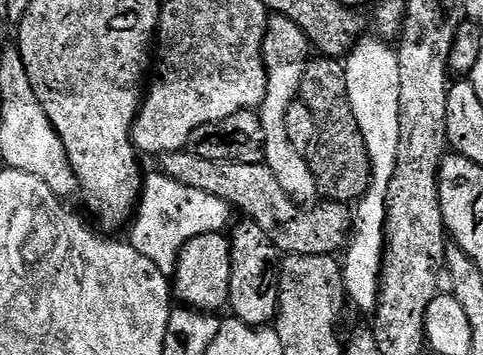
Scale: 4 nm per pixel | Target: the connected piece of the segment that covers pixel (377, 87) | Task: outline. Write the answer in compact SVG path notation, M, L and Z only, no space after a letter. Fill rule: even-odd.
M361 39L352 48L346 58L346 91L350 99L350 107L354 111L354 119L358 119L358 131L362 131L362 139L366 139L366 151L370 155L372 178L363 197L354 205L354 232L346 246L342 257L344 271L344 292L347 298L367 315L375 314L378 295L380 294L380 268L384 262L384 224L388 218L388 192L390 179L394 179L394 163L398 163L398 55L387 40Z

